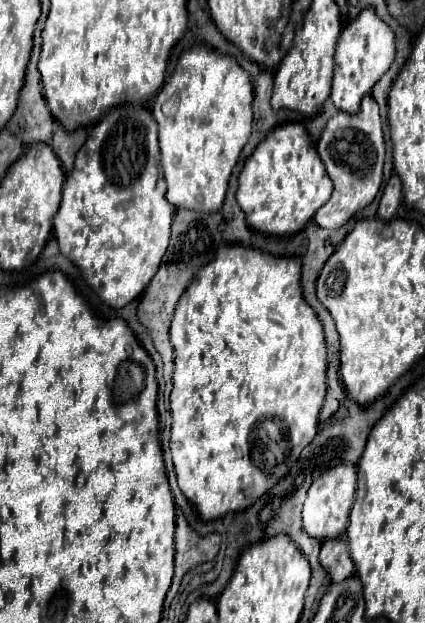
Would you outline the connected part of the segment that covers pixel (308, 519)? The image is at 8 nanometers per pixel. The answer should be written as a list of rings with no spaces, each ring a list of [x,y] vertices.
[[[340,464],[336,468],[330,468],[324,472],[316,482],[312,482],[308,496],[302,506],[302,528],[308,536],[324,542],[330,538],[340,538],[346,532],[348,516],[352,510],[356,492],[356,468]]]

